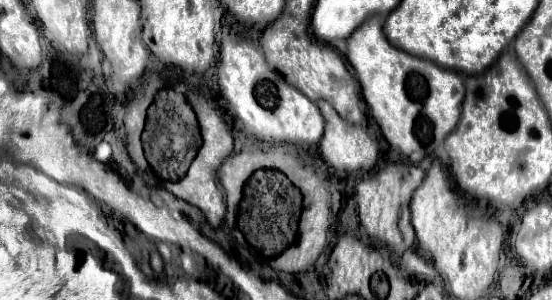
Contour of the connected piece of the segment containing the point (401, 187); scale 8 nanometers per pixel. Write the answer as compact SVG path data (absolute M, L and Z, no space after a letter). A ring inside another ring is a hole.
M392 163L388 167L384 167L382 171L374 173L374 175L366 175L364 179L360 179L360 183L356 185L356 201L358 201L358 217L362 227L366 229L366 233L374 239L384 241L386 245L390 245L394 249L394 253L398 257L402 257L402 253L406 249L410 249L414 245L414 229L410 223L410 199L412 193L418 189L418 185L424 179L424 171L416 165L404 165L404 163Z

